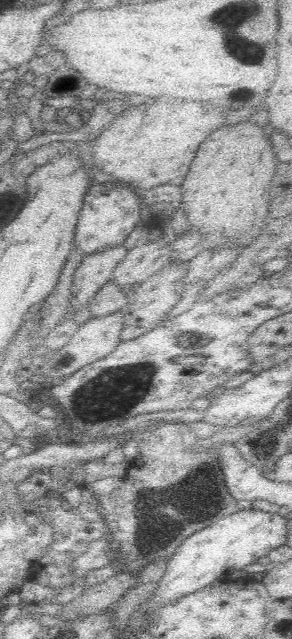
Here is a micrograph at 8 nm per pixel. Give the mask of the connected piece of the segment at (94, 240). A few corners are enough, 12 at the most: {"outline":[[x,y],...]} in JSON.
{"outline":[[89,185],[73,232],[83,258],[143,223],[131,185]]}

